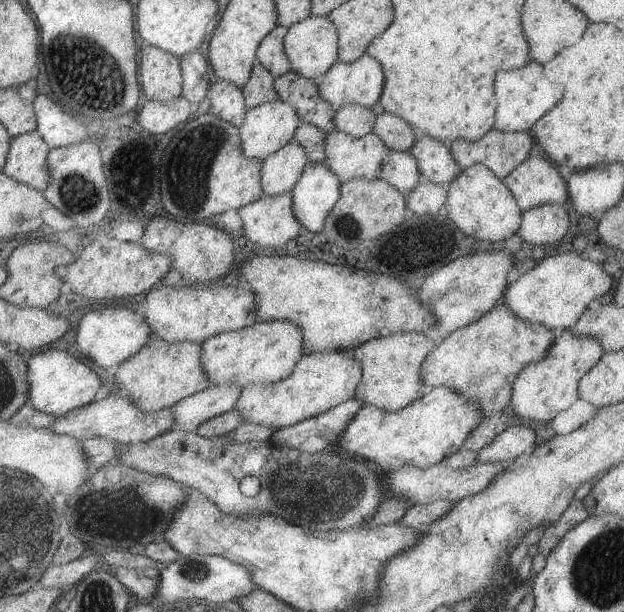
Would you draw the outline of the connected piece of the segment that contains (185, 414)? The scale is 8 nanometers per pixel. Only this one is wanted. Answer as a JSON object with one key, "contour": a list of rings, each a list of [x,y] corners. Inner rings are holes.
{"contour":[[[239,385],[210,386],[204,391],[181,399],[173,408],[174,430],[197,433],[202,423],[236,408],[242,395]]]}

